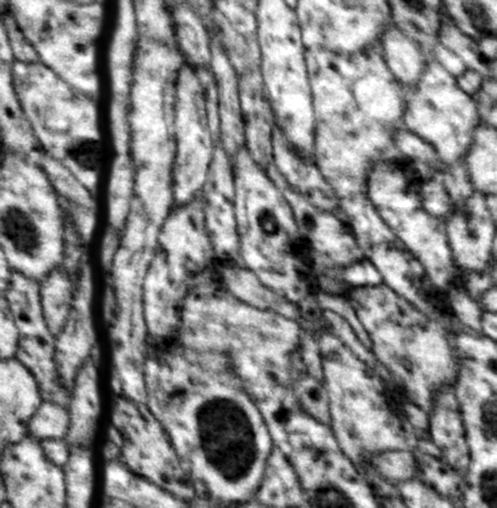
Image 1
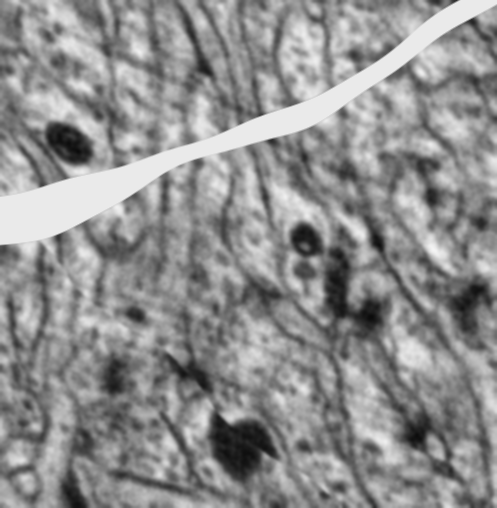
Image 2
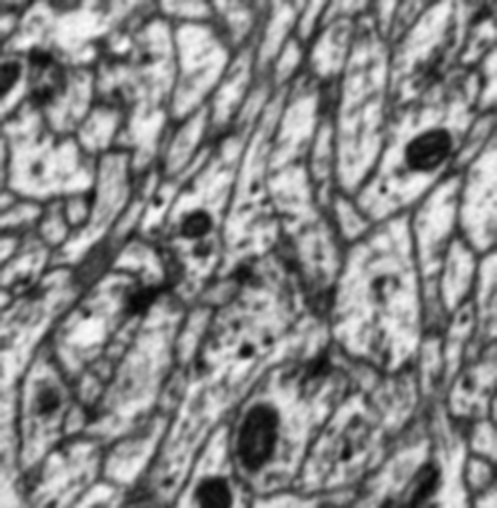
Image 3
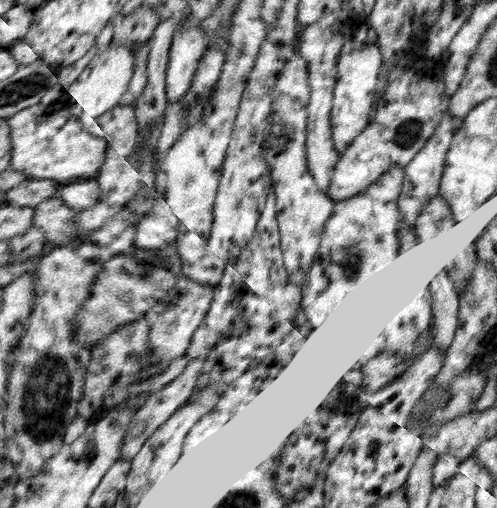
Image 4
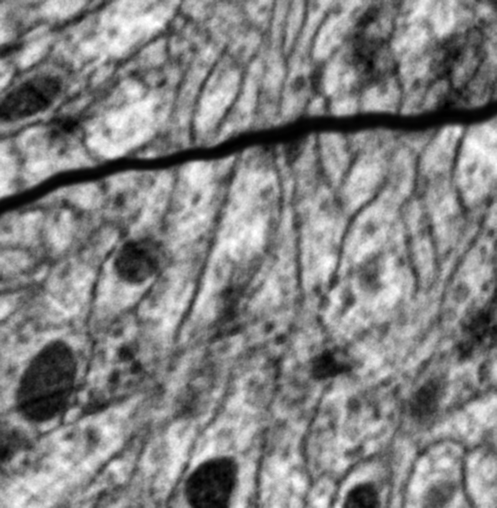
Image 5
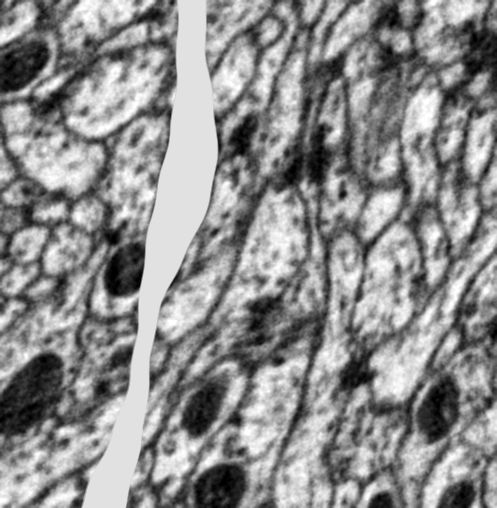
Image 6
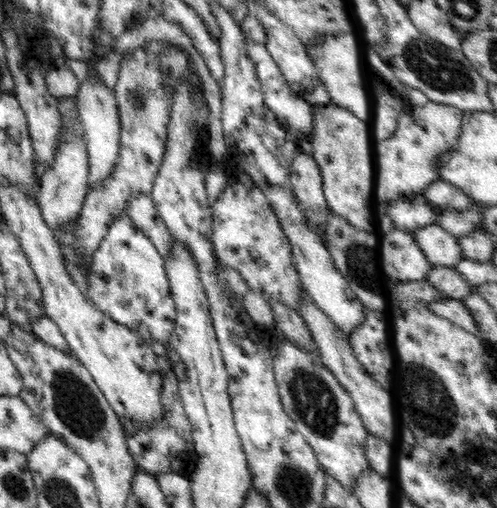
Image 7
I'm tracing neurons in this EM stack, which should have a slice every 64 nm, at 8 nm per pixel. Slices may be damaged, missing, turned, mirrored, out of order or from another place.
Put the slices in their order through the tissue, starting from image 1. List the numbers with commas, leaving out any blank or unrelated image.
1, 2, 3, 4, 5, 6, 7

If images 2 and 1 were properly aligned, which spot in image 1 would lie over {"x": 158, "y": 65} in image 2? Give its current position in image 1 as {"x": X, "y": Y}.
{"x": 140, "y": 64}

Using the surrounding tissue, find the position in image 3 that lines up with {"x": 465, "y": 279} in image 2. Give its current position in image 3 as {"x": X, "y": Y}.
{"x": 38, "y": 272}

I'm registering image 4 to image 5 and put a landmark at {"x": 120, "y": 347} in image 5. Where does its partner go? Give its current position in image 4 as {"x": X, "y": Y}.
{"x": 126, "y": 349}

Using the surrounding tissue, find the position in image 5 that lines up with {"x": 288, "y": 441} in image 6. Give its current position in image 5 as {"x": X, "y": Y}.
{"x": 268, "y": 432}

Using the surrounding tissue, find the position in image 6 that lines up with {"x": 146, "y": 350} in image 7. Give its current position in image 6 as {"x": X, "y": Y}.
{"x": 377, "y": 353}

